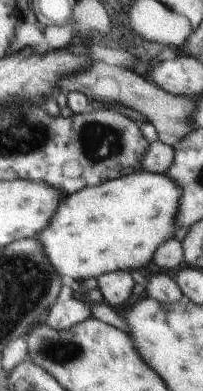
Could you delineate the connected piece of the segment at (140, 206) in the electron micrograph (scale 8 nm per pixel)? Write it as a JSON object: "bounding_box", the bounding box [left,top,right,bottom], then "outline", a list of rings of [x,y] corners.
{"bounding_box":[35,171,182,282],"outline":[[[136,171],[120,178],[106,180],[102,184],[82,188],[69,194],[60,202],[48,226],[40,230],[35,238],[40,242],[42,254],[50,260],[54,272],[60,278],[72,278],[82,282],[86,278],[98,278],[109,272],[134,271],[152,263],[155,251],[165,241],[175,238],[176,216],[180,214],[182,190],[166,174]]]}

